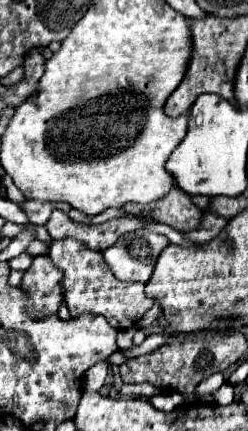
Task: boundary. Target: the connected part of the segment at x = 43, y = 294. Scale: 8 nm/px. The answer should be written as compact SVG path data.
M34 257L32 267L24 273L20 289L28 293L28 311L32 315L58 313L62 303L62 271L58 271L50 257Z

